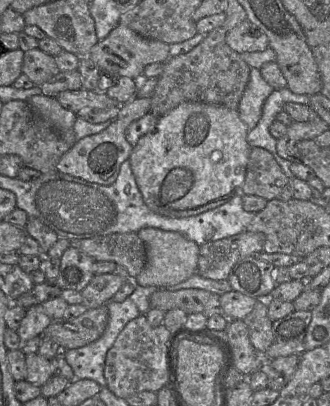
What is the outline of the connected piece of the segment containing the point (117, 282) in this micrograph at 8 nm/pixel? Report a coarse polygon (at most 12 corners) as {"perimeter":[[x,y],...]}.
{"perimeter":[[94,275],[83,289],[82,304],[108,304],[126,279]]}

